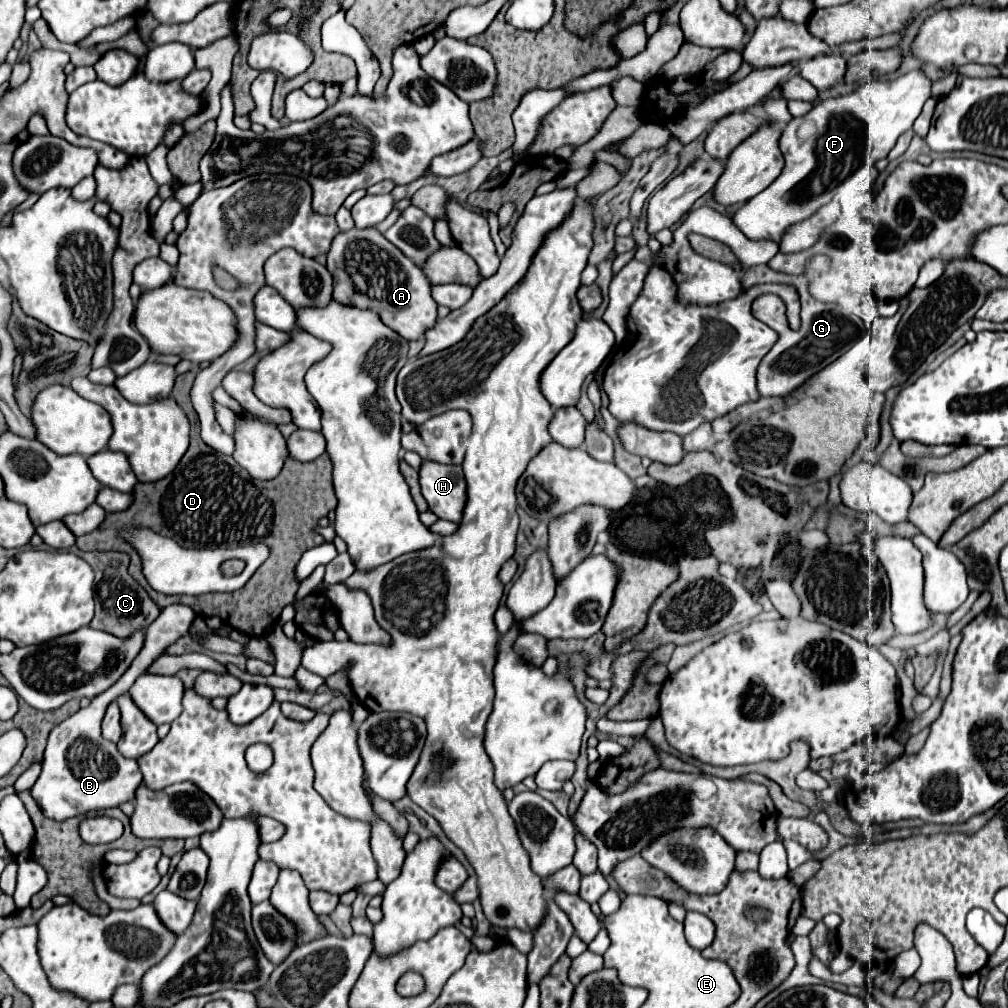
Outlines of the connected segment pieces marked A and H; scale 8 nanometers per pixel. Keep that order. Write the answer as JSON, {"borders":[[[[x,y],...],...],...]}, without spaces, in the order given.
{"borders":[[[[353,228],[339,232],[327,254],[327,270],[333,276],[333,296],[343,304],[377,310],[381,320],[407,340],[419,340],[437,322],[437,302],[431,296],[427,276],[381,232]]],[[[423,462],[419,468],[419,486],[433,514],[455,524],[461,520],[467,502],[467,484],[461,466]]]]}

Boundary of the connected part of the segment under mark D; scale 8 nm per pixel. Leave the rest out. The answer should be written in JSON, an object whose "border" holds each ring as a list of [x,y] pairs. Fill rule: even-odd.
{"border":[[[195,366],[191,372],[187,374],[181,374],[177,376],[175,380],[175,388],[173,388],[173,398],[177,400],[177,404],[185,410],[189,422],[191,422],[191,446],[189,450],[185,452],[185,456],[181,458],[179,466],[169,474],[165,476],[163,480],[157,480],[157,482],[149,482],[149,484],[137,484],[133,488],[133,502],[127,510],[123,512],[113,512],[113,514],[107,514],[103,524],[77,538],[77,548],[79,550],[99,550],[99,552],[109,552],[109,550],[121,550],[121,552],[127,552],[131,562],[129,562],[129,574],[149,592],[151,600],[163,610],[165,606],[169,604],[187,604],[191,606],[199,616],[221,616],[223,622],[229,622],[233,628],[245,632],[247,636],[265,636],[265,630],[271,628],[271,622],[275,622],[279,618],[279,612],[283,610],[283,606],[287,604],[293,604],[295,602],[295,592],[299,588],[297,580],[295,580],[295,566],[299,562],[299,558],[303,556],[303,552],[307,552],[309,548],[315,548],[319,544],[323,544],[323,536],[315,534],[313,528],[317,526],[317,520],[323,518],[325,514],[329,514],[335,506],[337,506],[337,498],[335,498],[335,490],[333,490],[333,478],[331,478],[331,470],[333,470],[333,464],[329,460],[327,454],[321,454],[317,460],[313,462],[297,462],[297,460],[291,460],[287,458],[285,466],[283,466],[283,472],[273,478],[273,480],[257,480],[257,478],[251,478],[249,472],[245,472],[239,464],[235,464],[235,460],[231,456],[225,456],[225,454],[219,454],[215,452],[213,448],[209,448],[201,438],[199,438],[199,424],[197,424],[197,414],[191,406],[191,398],[189,398],[189,392],[191,392],[191,386],[193,386],[193,380],[197,376],[199,368]],[[125,526],[145,526],[145,528],[151,528],[155,530],[157,534],[161,536],[169,536],[173,538],[177,544],[181,546],[189,546],[189,548],[201,548],[201,544],[241,544],[245,540],[257,540],[257,542],[263,542],[269,546],[269,558],[259,566],[259,572],[255,572],[255,576],[239,590],[233,592],[233,598],[231,594],[201,594],[201,596],[165,596],[165,594],[159,594],[155,592],[145,576],[141,574],[141,560],[137,556],[137,552],[125,544],[121,538],[119,538],[119,530],[125,528]]]}

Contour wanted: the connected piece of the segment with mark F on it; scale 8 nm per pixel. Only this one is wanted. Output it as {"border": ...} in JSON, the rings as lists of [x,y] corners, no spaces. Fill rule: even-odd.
{"border":[[[909,72],[893,80],[871,78],[855,92],[815,102],[807,116],[793,118],[783,130],[779,144],[785,166],[777,182],[745,202],[735,212],[733,222],[751,240],[779,242],[787,226],[813,216],[839,190],[853,190],[855,194],[869,192],[877,176],[875,162],[887,158],[897,138],[913,126],[929,96],[931,80],[921,72]],[[803,122],[815,124],[815,132],[805,140],[797,136]]]}

